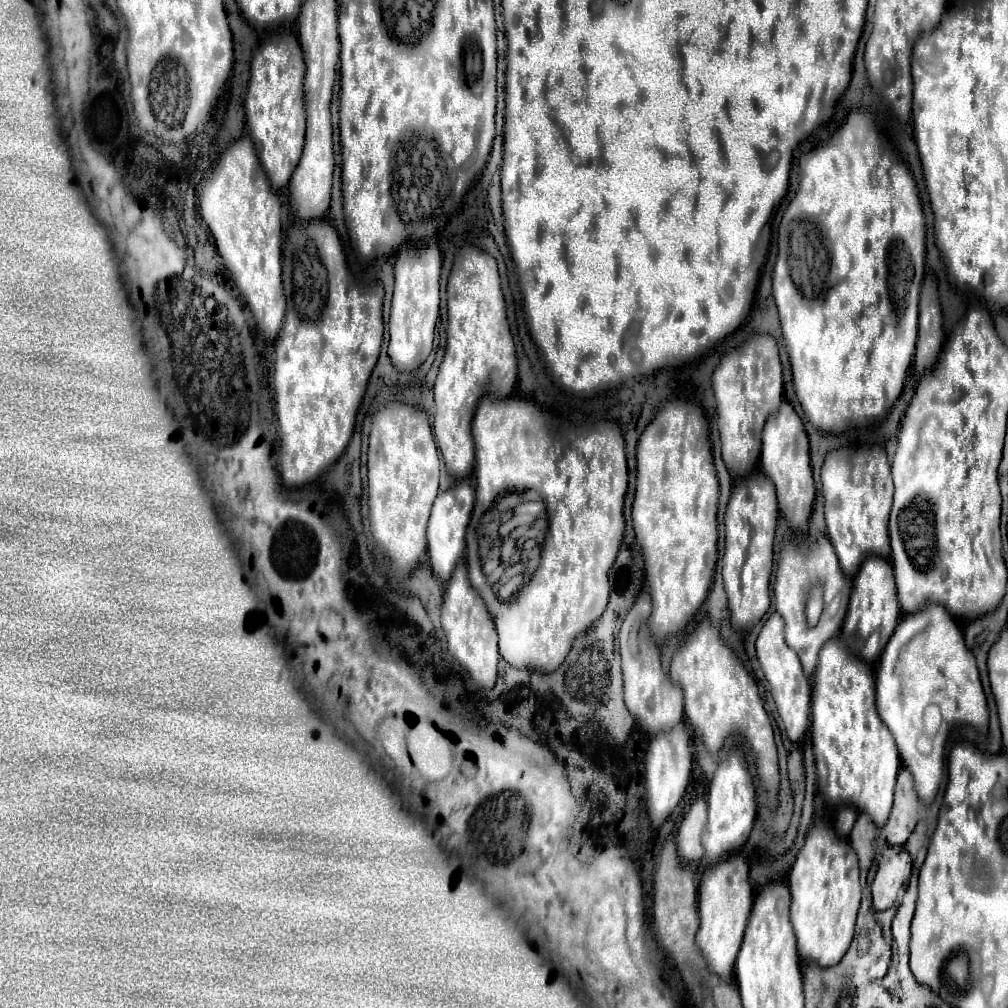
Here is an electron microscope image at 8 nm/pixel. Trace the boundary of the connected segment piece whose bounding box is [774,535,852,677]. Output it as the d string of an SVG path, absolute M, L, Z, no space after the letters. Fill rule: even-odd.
M818 535L816 539L794 537L790 543L780 545L780 551L776 553L776 571L774 571L774 603L776 611L782 615L786 623L786 643L798 653L806 677L812 677L818 663L818 651L822 649L822 645L840 631L848 609L850 591L852 579L840 569L840 563L836 561L836 553L832 549L832 543L828 541L828 535ZM814 579L824 581L824 613L820 623L814 629L810 629L804 617L804 601L808 587Z

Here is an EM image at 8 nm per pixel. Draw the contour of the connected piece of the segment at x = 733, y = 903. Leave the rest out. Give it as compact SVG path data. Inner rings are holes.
M742 853L720 861L720 865L708 865L700 881L700 929L696 945L706 957L710 969L722 979L730 979L734 973L734 961L744 937L744 927L752 909L752 885L748 879L748 861Z

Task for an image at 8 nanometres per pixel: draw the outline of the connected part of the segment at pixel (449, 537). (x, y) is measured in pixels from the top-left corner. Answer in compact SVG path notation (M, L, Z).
M470 479L458 481L448 491L440 493L432 507L432 515L428 521L428 563L442 583L448 583L456 563L464 557L466 527L472 515L472 507L474 507L474 487Z

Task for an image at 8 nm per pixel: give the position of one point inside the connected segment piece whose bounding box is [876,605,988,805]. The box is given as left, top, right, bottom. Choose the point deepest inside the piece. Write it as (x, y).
(926, 681)

